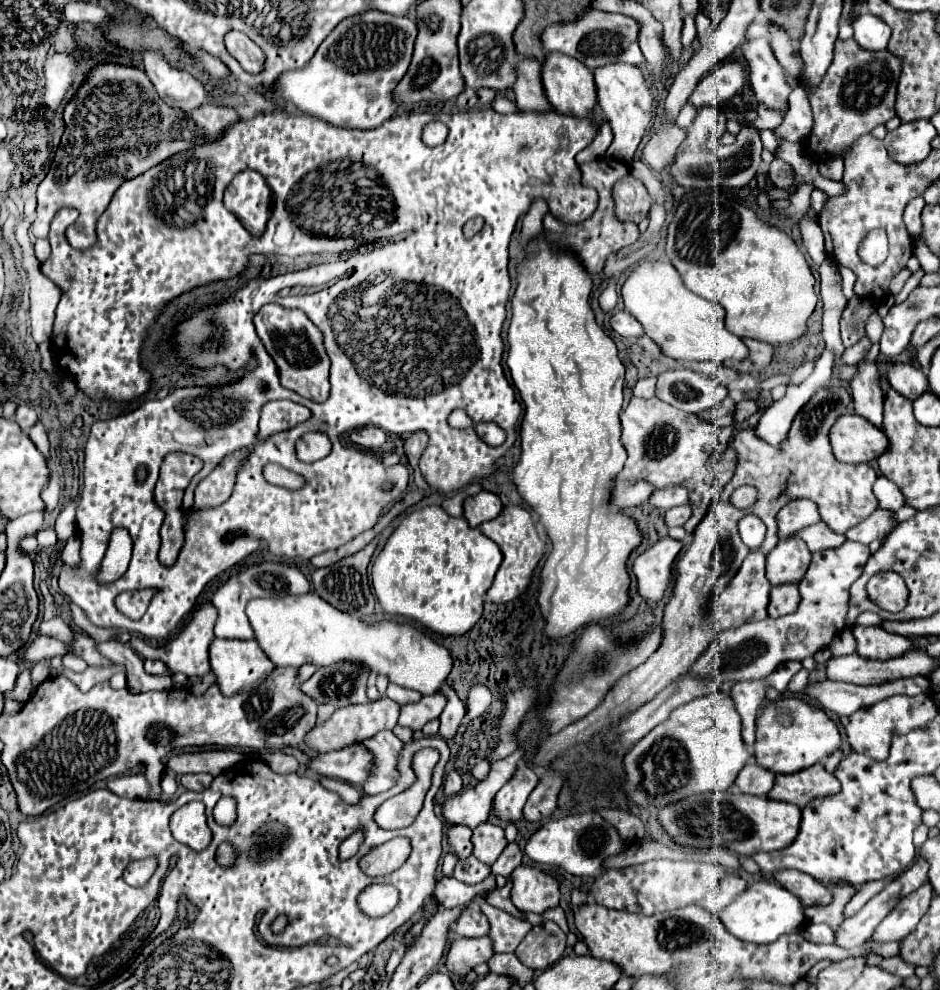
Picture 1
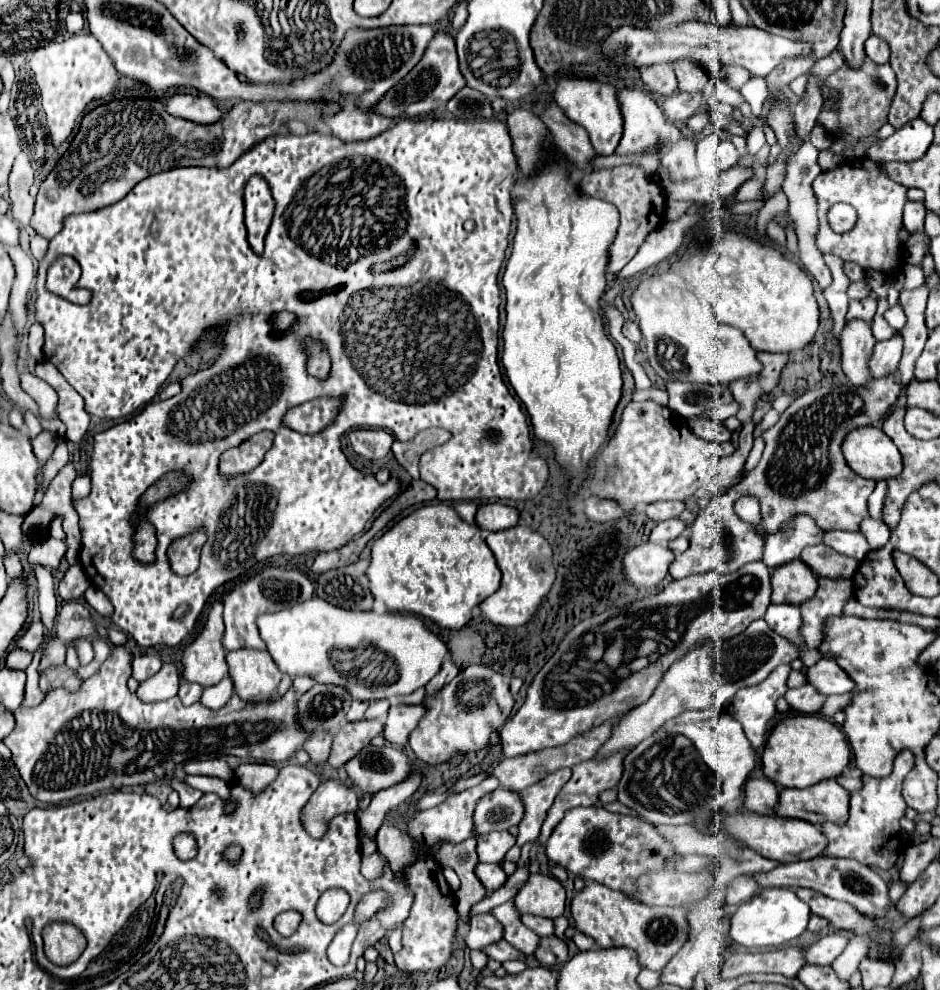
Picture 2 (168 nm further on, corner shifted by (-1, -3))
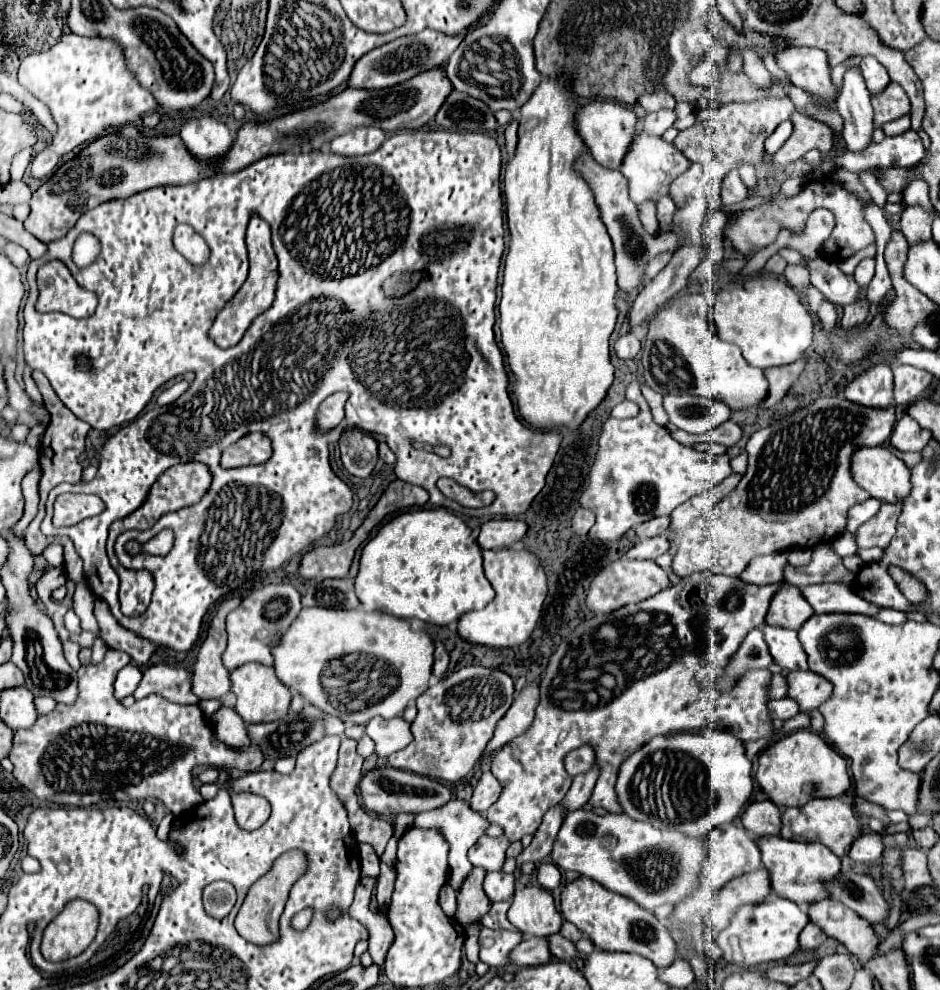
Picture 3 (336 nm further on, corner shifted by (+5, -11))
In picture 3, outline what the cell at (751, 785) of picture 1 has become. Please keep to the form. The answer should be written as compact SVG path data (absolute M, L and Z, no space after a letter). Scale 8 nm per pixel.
M758 798L748 804L748 808L742 814L742 826L754 836L770 836L780 832L780 808L768 800L768 798Z

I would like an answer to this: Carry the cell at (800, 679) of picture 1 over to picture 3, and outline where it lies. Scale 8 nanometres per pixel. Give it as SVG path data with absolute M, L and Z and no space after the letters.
M774 674L774 676L772 676L770 696L772 696L772 698L786 698L786 678L784 678L782 674Z

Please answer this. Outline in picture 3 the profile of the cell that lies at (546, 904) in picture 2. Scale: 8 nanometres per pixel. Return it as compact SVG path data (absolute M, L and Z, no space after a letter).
M542 886L518 888L508 910L508 920L520 932L530 936L556 934L562 926L562 916L556 910L556 902Z

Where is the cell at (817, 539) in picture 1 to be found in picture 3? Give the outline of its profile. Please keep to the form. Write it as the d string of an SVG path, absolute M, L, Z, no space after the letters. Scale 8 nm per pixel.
M794 548L790 550L790 564L792 566L806 566L810 564L810 550L804 550L804 548Z

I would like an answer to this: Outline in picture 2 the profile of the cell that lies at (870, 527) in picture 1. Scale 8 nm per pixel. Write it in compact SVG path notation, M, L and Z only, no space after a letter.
M842 530L824 532L822 544L830 546L838 554L844 554L844 556L850 556L856 560L862 560L870 550L868 542L864 540L864 536L860 532L842 532Z

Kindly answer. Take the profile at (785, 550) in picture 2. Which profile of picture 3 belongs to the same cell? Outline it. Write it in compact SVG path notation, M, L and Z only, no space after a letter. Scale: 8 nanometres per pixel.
M788 550L772 552L770 556L756 556L740 574L750 584L780 584L782 570L788 566Z

